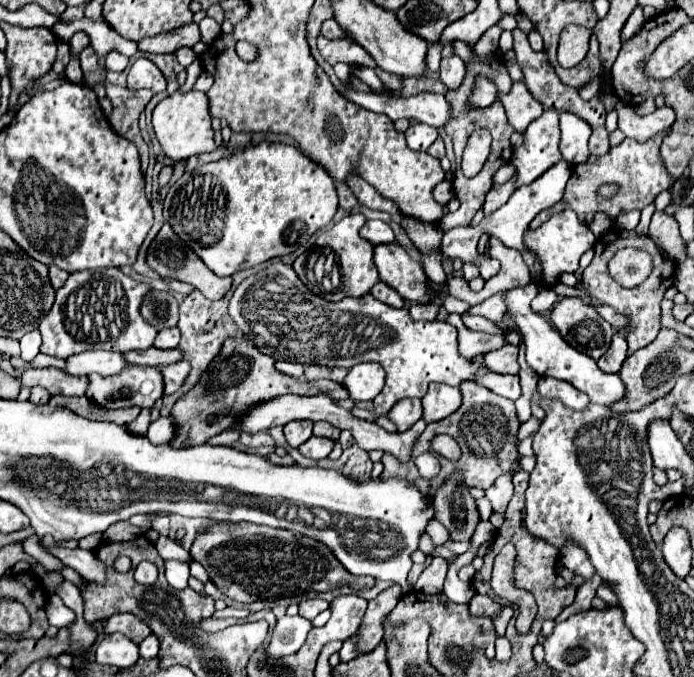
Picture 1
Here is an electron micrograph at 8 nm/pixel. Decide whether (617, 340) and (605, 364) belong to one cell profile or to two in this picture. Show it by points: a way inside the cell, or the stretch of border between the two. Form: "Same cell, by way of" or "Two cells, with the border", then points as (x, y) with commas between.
Same cell, by way of (608, 366)

